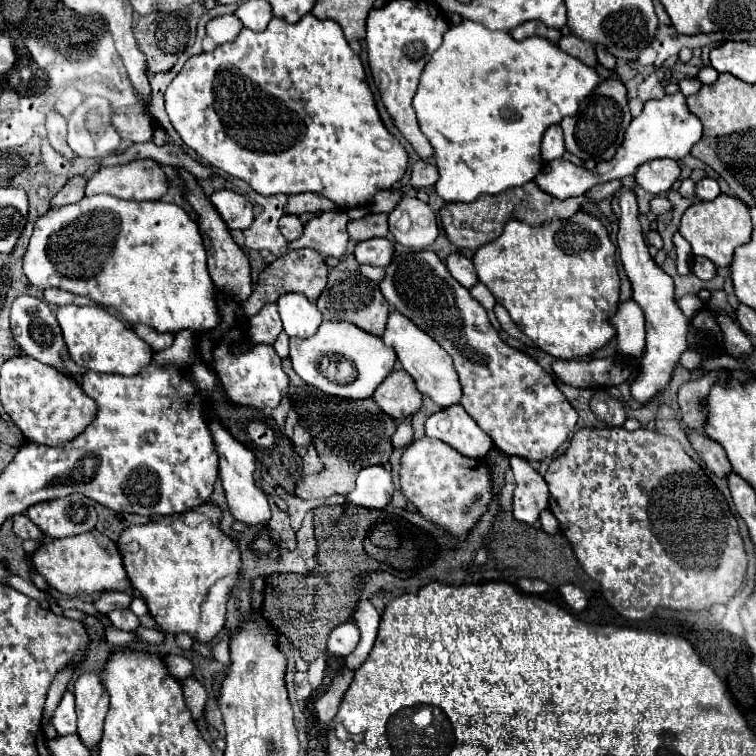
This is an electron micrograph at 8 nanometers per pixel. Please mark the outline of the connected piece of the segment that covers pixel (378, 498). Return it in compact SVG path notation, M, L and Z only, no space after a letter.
M382 464L368 466L358 472L356 488L348 494L348 502L380 510L392 500L394 490L396 488L392 482L392 472L388 468L384 468Z

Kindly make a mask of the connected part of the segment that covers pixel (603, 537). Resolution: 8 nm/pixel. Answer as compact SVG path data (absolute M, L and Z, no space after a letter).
M582 428L570 440L568 450L562 456L558 456L556 460L550 462L550 468L544 475L544 479L548 482L548 488L550 488L550 512L560 522L560 528L562 528L564 536L570 540L578 562L582 564L584 572L590 578L600 582L602 596L624 618L628 618L628 620L648 619L653 615L656 606L666 606L666 608L676 608L676 610L682 610L682 608L686 608L686 610L706 610L706 608L710 608L712 604L718 604L718 602L726 604L736 594L736 590L740 588L748 560L746 560L744 544L742 544L742 538L740 538L740 532L738 532L738 522L736 522L734 514L730 512L720 490L706 476L706 472L700 468L700 464L694 462L684 452L680 442L676 442L668 436L662 436L654 430L646 430L646 428L638 428L634 432L628 432L624 428Z

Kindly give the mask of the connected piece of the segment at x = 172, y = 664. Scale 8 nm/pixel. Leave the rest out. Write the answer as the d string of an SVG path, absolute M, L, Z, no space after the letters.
M170 654L170 656L164 658L164 662L166 662L168 672L174 678L188 678L192 674L192 664L186 658L182 658L182 656L172 656Z

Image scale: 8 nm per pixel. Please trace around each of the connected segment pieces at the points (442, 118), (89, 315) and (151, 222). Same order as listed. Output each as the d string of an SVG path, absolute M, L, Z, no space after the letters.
M462 20L462 24L452 26L442 46L424 66L412 102L420 130L430 140L440 170L440 180L434 190L446 202L474 202L482 194L496 196L508 188L518 188L534 180L546 166L540 156L540 142L546 128L560 124L564 116L574 116L582 100L586 100L600 82L602 78L596 68L560 52L556 44L540 36L514 42L510 32L488 30L472 20Z
M60 306L56 318L62 328L68 354L78 366L86 370L134 376L152 360L152 348L144 340L140 340L130 328L126 328L116 316L102 308Z
M108 194L82 198L76 204L48 210L38 218L24 254L24 274L32 286L60 288L88 296L102 306L114 306L130 324L148 324L158 332L176 334L182 328L192 332L210 330L218 324L214 304L216 286L206 272L206 252L194 220L176 204L128 202Z

